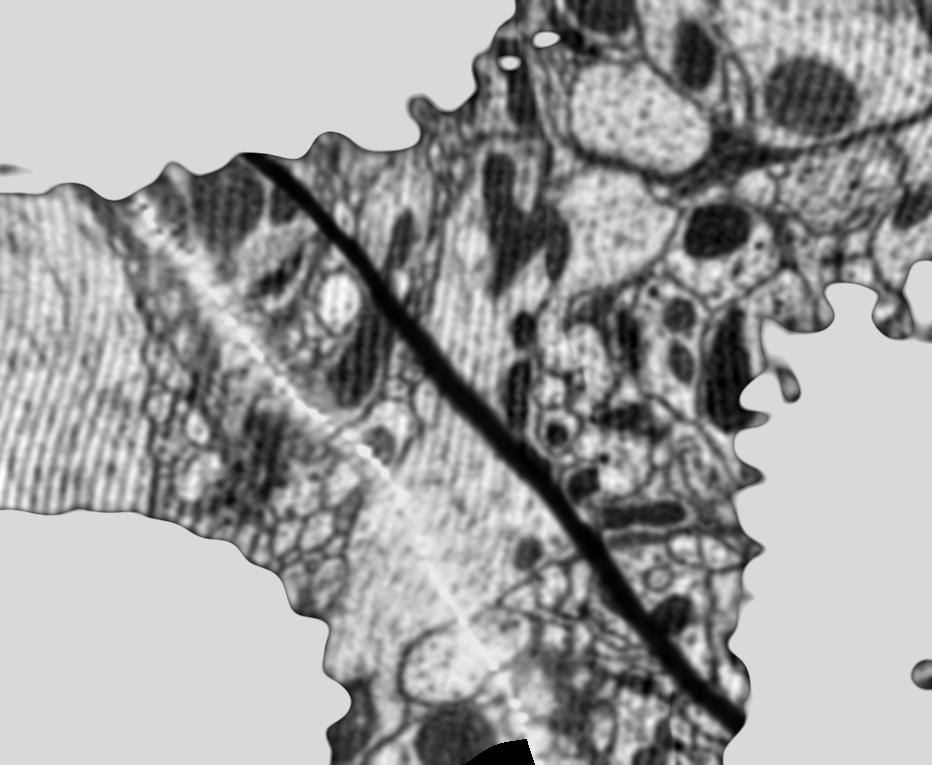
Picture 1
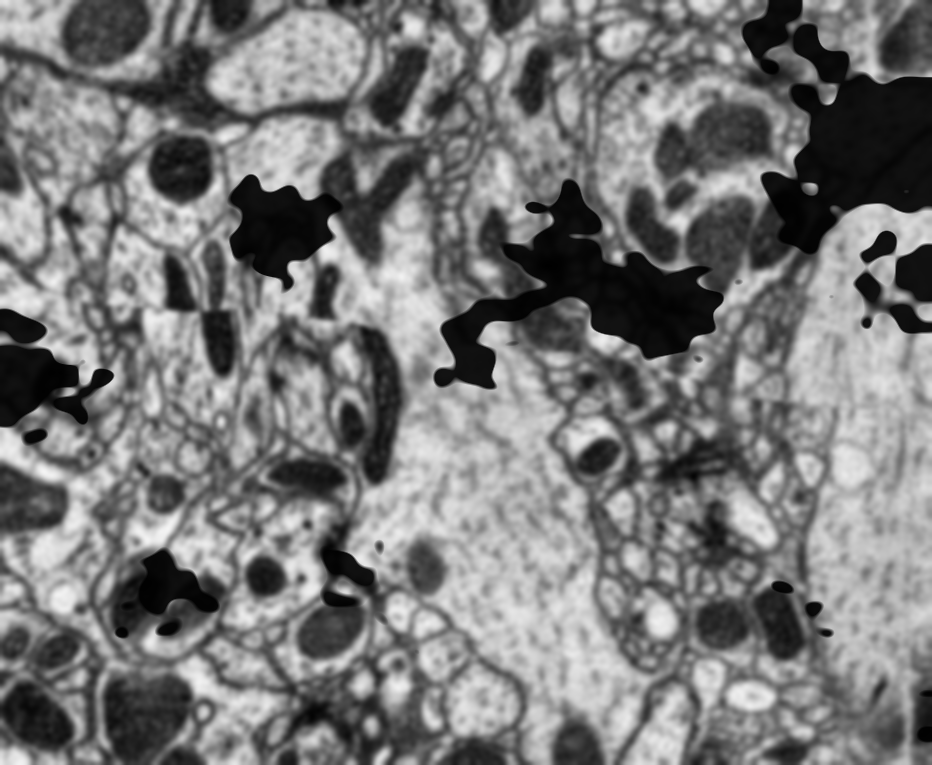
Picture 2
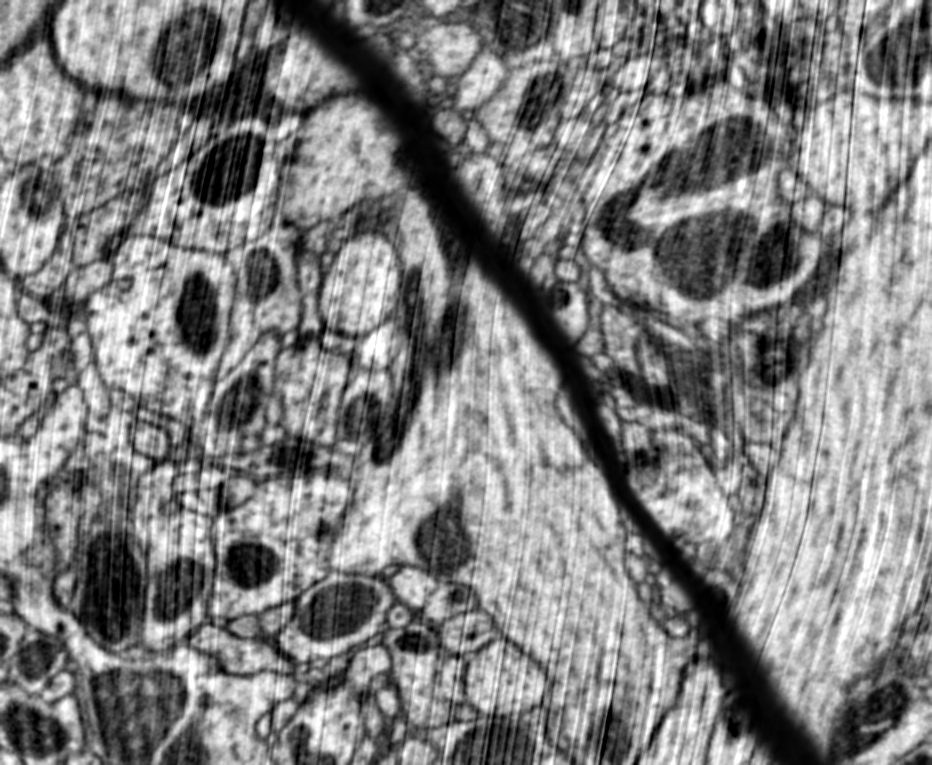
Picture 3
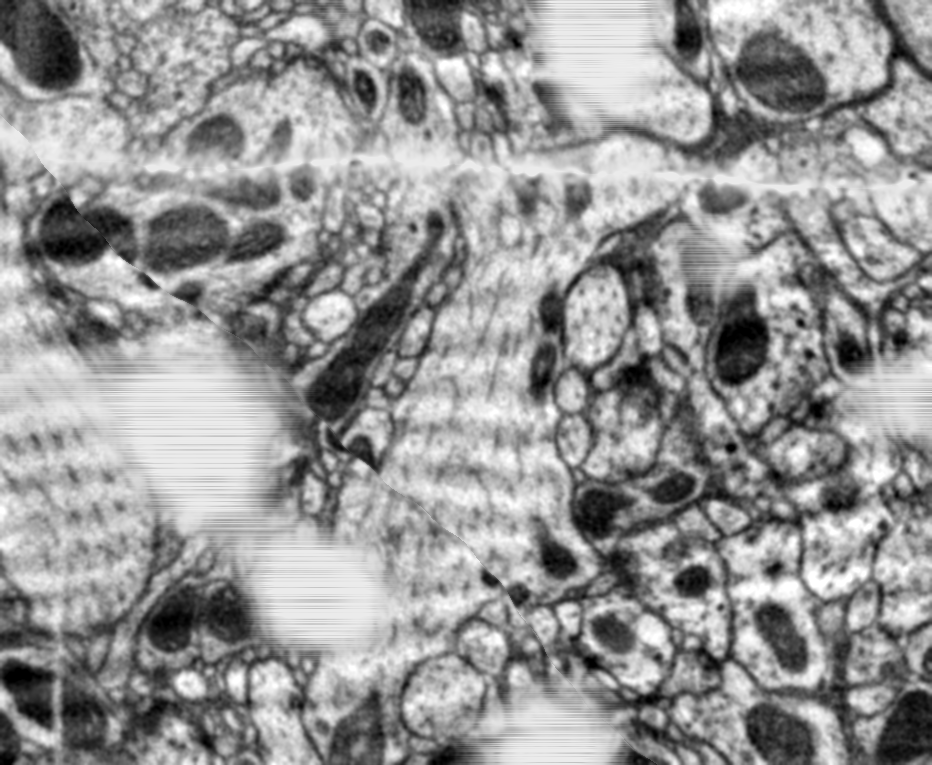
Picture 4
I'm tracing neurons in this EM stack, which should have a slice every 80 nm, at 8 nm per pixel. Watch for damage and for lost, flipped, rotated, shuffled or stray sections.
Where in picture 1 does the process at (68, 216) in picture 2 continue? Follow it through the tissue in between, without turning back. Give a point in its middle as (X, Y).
(814, 255)

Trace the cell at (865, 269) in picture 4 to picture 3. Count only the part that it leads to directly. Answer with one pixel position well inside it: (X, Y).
(50, 279)

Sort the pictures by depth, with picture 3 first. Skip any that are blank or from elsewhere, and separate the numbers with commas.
3, 2, 1, 4

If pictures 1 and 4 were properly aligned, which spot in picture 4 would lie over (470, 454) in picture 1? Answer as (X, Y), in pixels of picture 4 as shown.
(445, 480)

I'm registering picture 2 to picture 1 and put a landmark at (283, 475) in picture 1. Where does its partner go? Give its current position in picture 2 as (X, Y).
(683, 510)

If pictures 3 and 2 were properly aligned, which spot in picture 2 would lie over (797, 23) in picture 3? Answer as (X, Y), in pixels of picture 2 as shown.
(806, 14)

